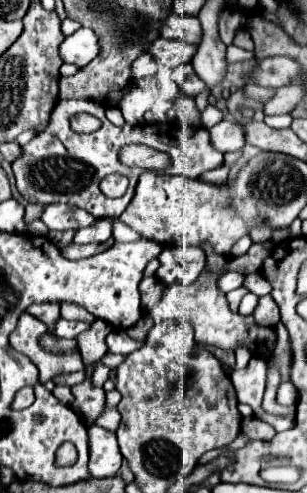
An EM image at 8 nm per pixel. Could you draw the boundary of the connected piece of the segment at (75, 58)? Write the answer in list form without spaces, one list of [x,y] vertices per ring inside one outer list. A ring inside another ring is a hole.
[[[80,28],[74,34],[66,36],[66,40],[60,44],[60,58],[68,64],[76,64],[78,68],[84,68],[90,64],[98,54],[98,38],[90,28]]]

